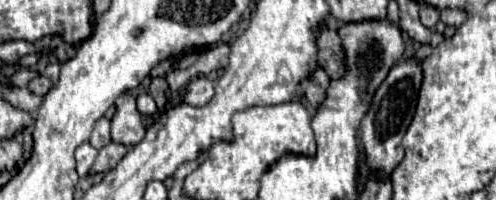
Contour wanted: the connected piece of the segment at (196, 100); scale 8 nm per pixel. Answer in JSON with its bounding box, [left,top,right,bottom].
[184,76,214,106]

